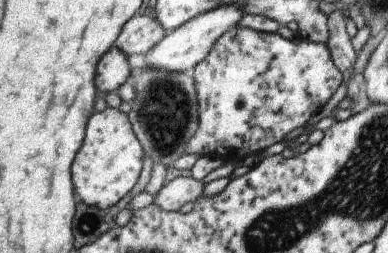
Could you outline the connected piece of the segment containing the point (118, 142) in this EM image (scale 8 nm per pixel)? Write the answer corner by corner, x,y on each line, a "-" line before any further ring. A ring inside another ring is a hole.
107,107
99,113
93,113
87,121
83,143
71,163
73,191
89,207
100,210
114,207
115,203
135,185
143,167
143,158
142,147
123,112

